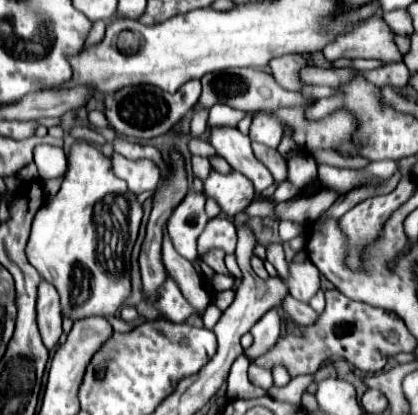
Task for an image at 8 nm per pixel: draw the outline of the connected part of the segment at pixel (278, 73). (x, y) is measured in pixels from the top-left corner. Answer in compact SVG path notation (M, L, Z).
M285 55L285 57L273 59L269 63L269 67L271 67L271 73L273 73L275 81L283 89L291 89L291 91L299 93L305 87L299 73L301 73L301 69L309 67L309 63L307 63L307 59L303 55Z

